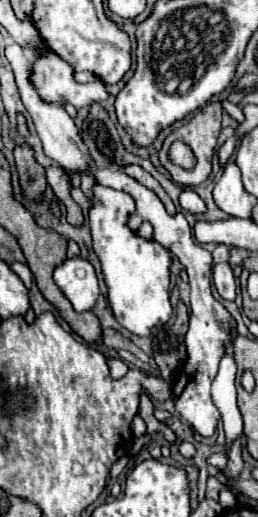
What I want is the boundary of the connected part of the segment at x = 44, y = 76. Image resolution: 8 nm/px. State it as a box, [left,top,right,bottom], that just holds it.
[29,39,109,109]

